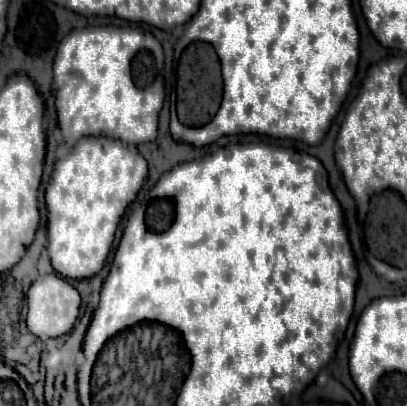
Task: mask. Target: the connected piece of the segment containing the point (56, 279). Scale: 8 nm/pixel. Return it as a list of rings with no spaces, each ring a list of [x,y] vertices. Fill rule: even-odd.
[[[51,273],[51,275],[43,275],[41,279],[37,279],[31,285],[31,289],[27,293],[27,305],[29,305],[29,313],[27,313],[29,331],[41,339],[51,339],[51,337],[59,337],[59,335],[67,333],[73,327],[73,323],[79,315],[81,295],[63,277]]]

